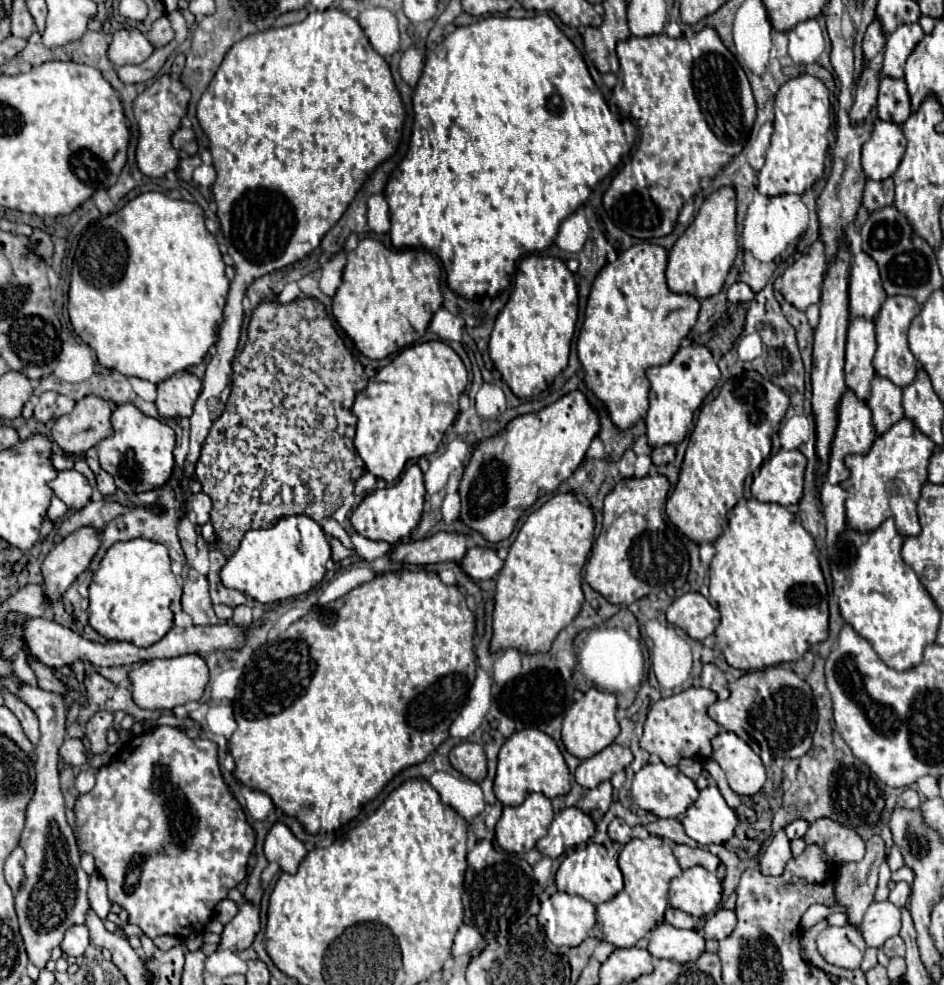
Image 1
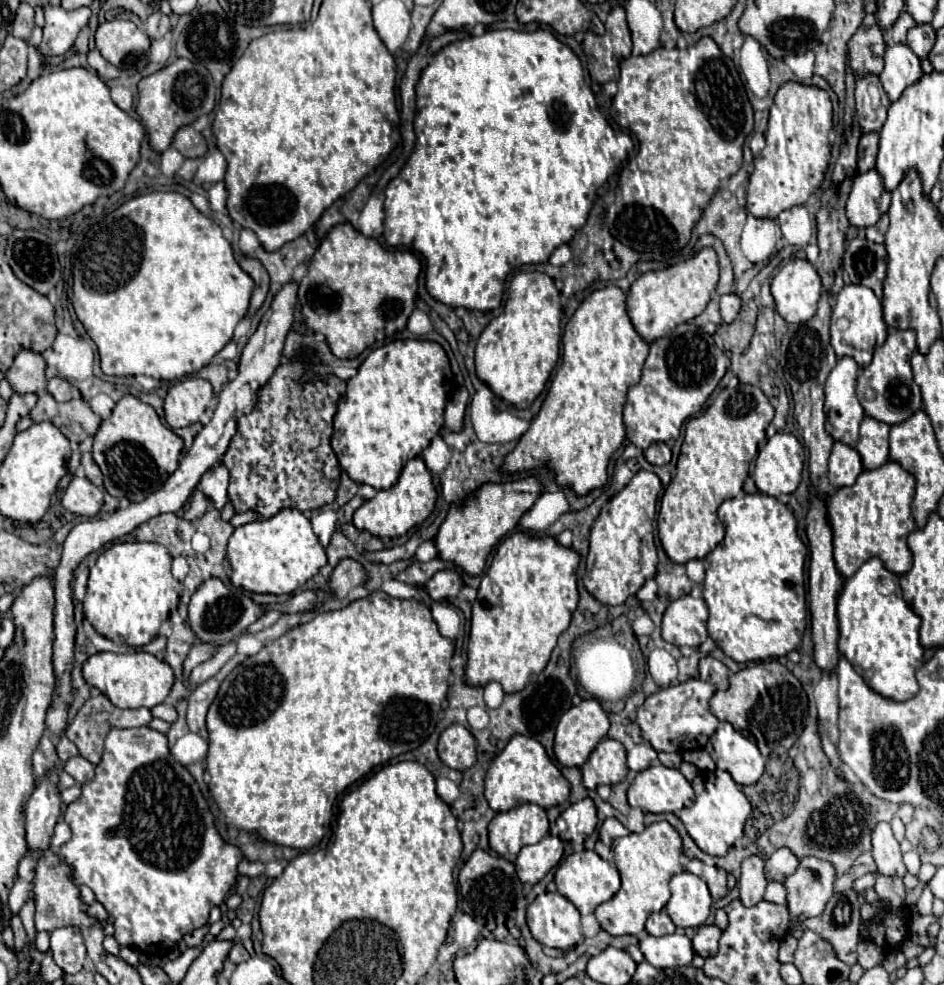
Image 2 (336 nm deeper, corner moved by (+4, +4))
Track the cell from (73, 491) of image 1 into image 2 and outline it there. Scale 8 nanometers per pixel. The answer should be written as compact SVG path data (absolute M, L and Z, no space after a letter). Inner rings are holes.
M77 473L69 487L63 491L63 499L61 499L63 507L69 509L75 515L97 515L101 505L103 505L103 493L99 487L95 487L85 475Z

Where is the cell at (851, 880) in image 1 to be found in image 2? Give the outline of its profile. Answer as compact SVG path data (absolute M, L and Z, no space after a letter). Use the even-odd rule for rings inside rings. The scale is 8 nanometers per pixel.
M855 889L845 893L835 893L825 911L817 917L797 919L795 927L813 929L823 939L829 939L837 957L847 965L857 961L857 943L861 941L861 901Z

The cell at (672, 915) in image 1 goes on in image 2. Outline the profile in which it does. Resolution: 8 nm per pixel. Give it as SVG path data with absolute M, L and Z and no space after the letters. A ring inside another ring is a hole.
M659 911L659 913L651 913L651 915L649 915L647 925L645 925L645 931L647 931L649 935L661 937L661 935L675 933L675 925L673 925L673 921L669 919L669 915L667 915L665 911Z

